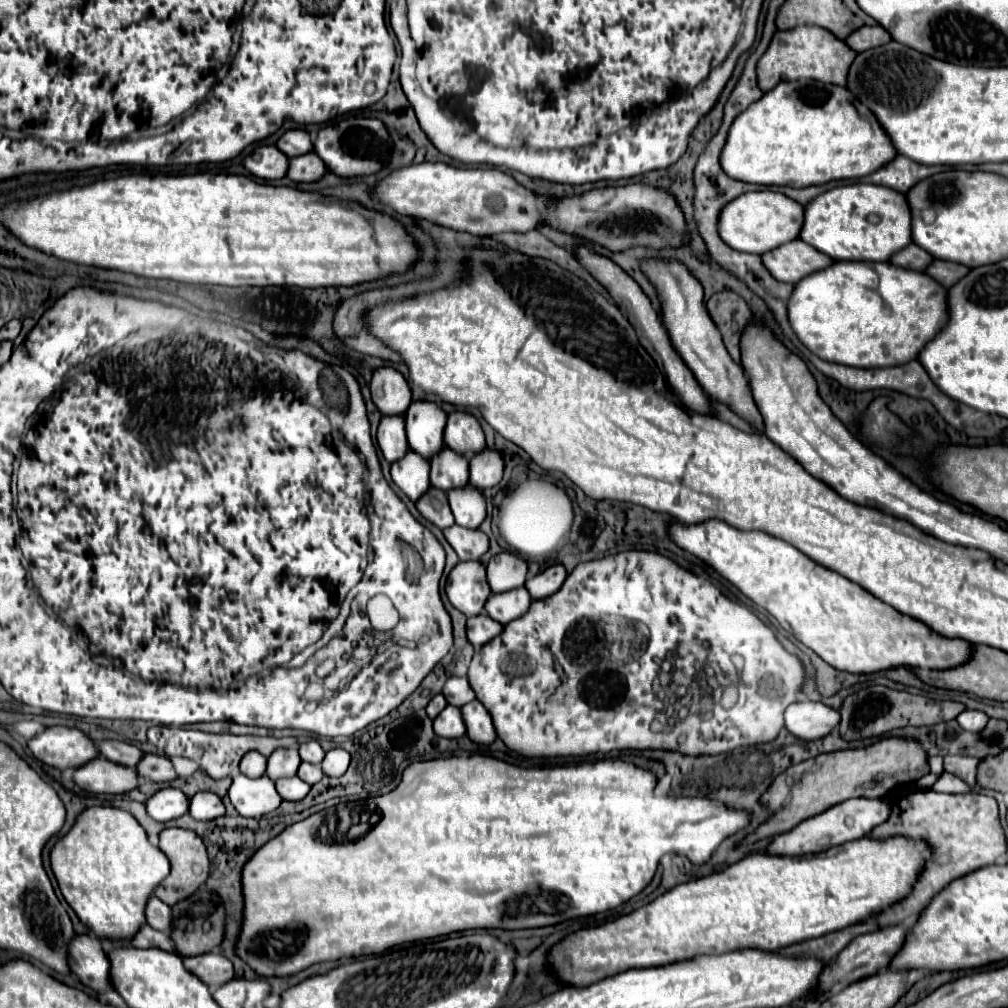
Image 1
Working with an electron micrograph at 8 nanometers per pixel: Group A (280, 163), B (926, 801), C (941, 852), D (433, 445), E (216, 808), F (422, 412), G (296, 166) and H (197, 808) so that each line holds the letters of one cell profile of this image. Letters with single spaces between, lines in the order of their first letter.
A
B C
D F
E H
G

